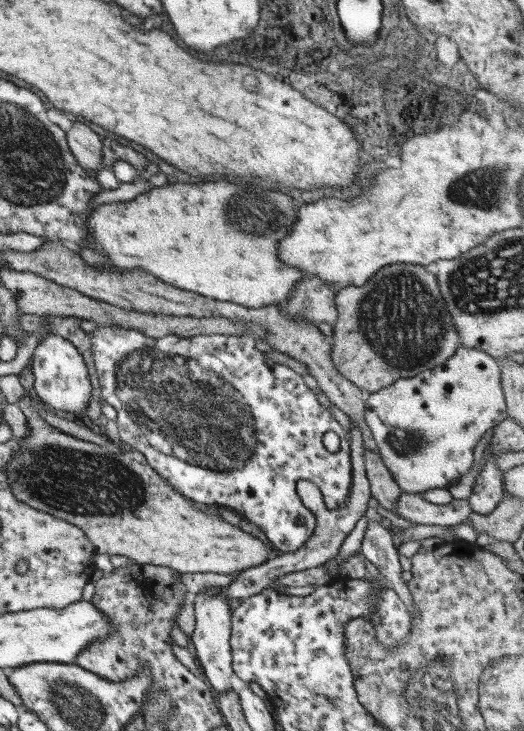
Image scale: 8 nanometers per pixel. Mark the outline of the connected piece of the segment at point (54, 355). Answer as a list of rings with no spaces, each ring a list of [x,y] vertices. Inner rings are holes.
[[[49,334],[31,356],[31,370],[34,376],[34,392],[50,410],[65,413],[77,420],[83,420],[83,412],[91,401],[93,386],[89,370],[78,349],[59,334]]]

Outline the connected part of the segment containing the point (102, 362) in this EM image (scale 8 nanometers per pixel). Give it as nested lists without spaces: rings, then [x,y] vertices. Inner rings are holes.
[[[103,326],[89,333],[93,359],[97,370],[98,380],[101,386],[103,399],[116,410],[116,422],[118,425],[119,436],[126,444],[134,450],[142,452],[147,458],[150,466],[161,476],[167,479],[170,484],[178,488],[186,498],[191,498],[202,504],[217,504],[218,507],[230,508],[244,518],[244,521],[252,522],[259,526],[266,534],[266,538],[280,550],[281,553],[296,552],[307,544],[313,536],[317,516],[303,505],[298,493],[296,492],[299,480],[309,480],[313,482],[324,497],[327,511],[342,508],[347,504],[347,498],[352,484],[351,467],[351,446],[348,435],[344,428],[334,419],[302,379],[302,375],[296,373],[284,364],[278,364],[266,358],[264,352],[256,349],[257,339],[250,335],[226,336],[226,335],[200,335],[190,338],[182,338],[178,335],[168,335],[162,338],[150,338],[143,332],[121,326]],[[326,432],[336,432],[340,439],[339,450],[335,453],[329,452],[322,443],[322,436]]]

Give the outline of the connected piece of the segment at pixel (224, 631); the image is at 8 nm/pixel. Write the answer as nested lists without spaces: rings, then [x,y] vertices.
[[[207,588],[193,596],[196,630],[191,636],[191,651],[202,672],[202,677],[209,684],[215,695],[232,690],[230,680],[234,674],[231,653],[231,605],[222,598],[221,589]]]

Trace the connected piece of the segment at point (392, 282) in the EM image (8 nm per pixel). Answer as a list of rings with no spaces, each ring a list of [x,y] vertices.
[[[397,263],[382,267],[362,286],[339,288],[335,296],[337,319],[332,324],[331,359],[338,372],[363,392],[374,394],[395,380],[444,364],[460,346],[458,331],[442,302],[436,276],[422,265]]]

